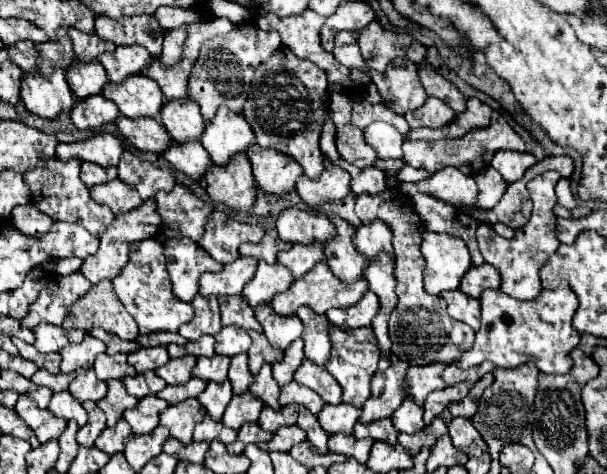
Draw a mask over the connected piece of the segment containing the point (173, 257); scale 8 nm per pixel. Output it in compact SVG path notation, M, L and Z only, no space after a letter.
M166 241L164 257L168 275L172 281L172 291L180 301L190 303L198 293L198 279L204 271L220 271L224 265L212 261L196 241Z

